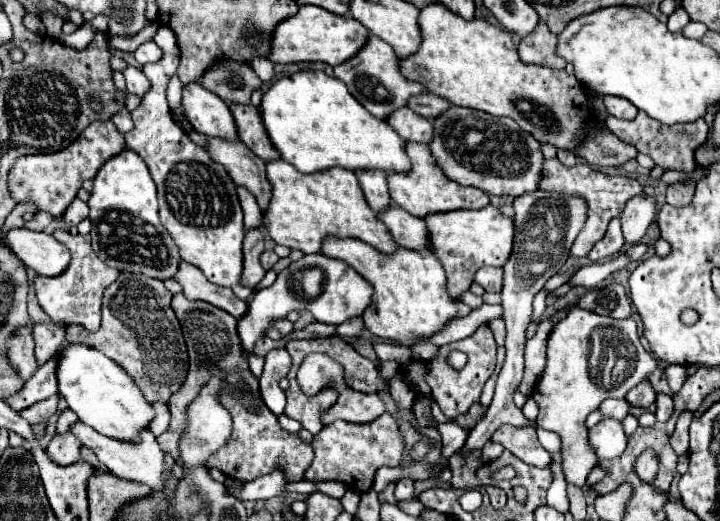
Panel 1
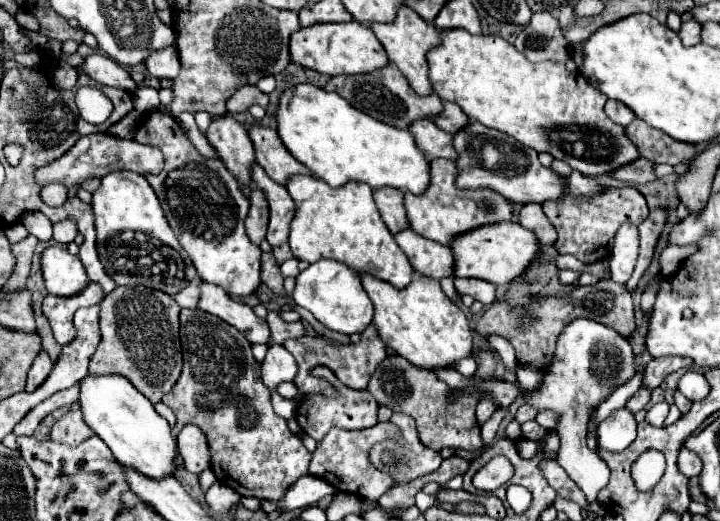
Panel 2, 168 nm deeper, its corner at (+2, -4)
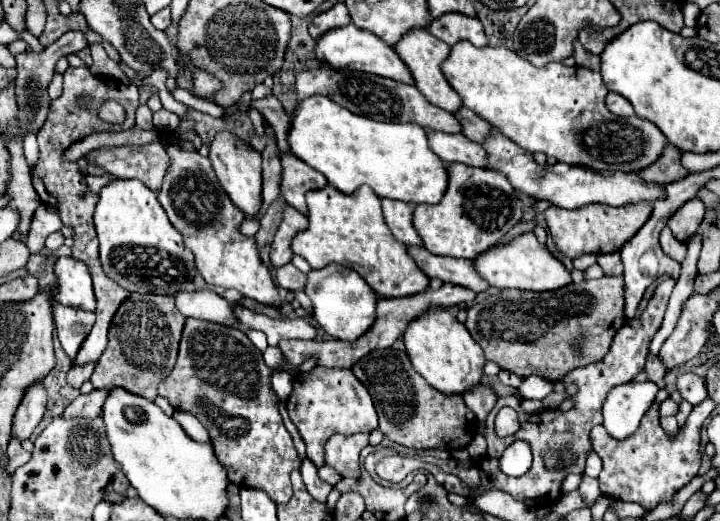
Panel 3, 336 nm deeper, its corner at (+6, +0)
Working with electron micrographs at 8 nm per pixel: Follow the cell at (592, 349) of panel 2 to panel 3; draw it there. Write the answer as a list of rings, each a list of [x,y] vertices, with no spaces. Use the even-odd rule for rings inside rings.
[[[584,475],[582,483],[580,483],[580,495],[582,495],[582,501],[584,503],[594,503],[600,495],[600,489],[598,489],[598,479],[590,479],[588,475]]]

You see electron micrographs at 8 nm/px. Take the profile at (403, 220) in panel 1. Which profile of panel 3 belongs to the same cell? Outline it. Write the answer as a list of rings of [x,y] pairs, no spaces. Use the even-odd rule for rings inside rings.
[[[408,247],[408,253],[414,257],[416,265],[430,277],[442,279],[444,283],[454,283],[476,293],[488,291],[490,285],[476,273],[474,261],[468,259],[444,259],[428,253],[424,247]]]

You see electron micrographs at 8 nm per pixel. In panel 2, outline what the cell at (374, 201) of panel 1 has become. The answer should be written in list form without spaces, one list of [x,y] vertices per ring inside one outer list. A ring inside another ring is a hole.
[[[380,187],[374,193],[374,203],[380,211],[382,221],[390,229],[390,233],[398,233],[400,229],[408,227],[406,211],[404,211],[404,193],[394,187]]]

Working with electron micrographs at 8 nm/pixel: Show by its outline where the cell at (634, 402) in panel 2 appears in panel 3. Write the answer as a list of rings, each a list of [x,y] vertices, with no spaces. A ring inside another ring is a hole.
[[[648,355],[648,361],[646,361],[646,373],[648,373],[648,379],[654,381],[659,389],[665,387],[664,375],[666,375],[666,365],[660,361],[658,355]]]

